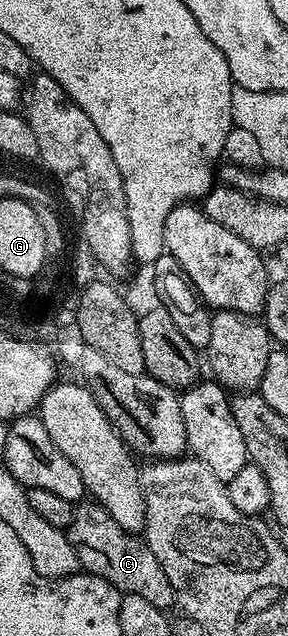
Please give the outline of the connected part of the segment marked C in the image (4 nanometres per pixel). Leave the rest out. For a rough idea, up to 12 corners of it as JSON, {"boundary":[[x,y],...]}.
{"boundary":[[97,503],[66,535],[80,566],[167,611],[173,583],[146,540]]}

